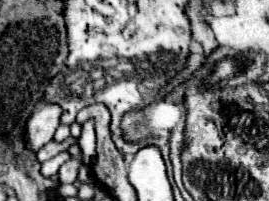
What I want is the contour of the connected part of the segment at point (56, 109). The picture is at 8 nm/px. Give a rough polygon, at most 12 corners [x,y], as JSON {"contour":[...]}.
{"contour":[[43,102],[27,122],[35,152],[53,140],[63,108]]}

